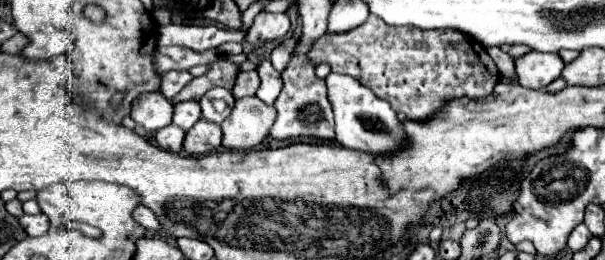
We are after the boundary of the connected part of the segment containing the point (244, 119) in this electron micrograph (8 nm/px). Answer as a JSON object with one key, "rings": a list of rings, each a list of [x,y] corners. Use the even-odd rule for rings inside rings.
{"rings":[[[256,96],[236,100],[236,106],[228,118],[228,126],[226,122],[222,124],[222,146],[228,150],[248,150],[258,146],[268,136],[274,118],[274,106],[266,106]]]}

